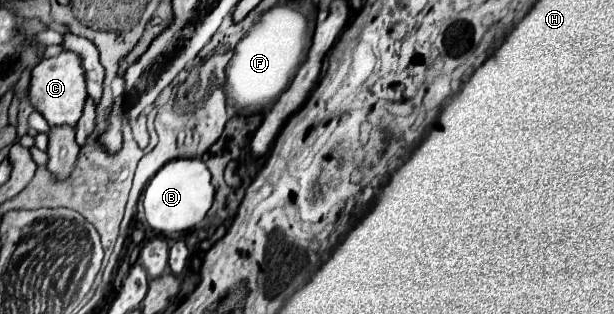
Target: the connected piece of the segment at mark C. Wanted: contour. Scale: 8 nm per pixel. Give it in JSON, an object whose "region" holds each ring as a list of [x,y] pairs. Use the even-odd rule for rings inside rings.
{"region":[[[63,51],[59,57],[41,59],[33,71],[31,71],[31,87],[29,87],[29,103],[35,111],[39,111],[49,125],[77,125],[77,119],[81,117],[83,103],[87,99],[85,79],[83,79],[83,67],[81,59],[71,53]]]}

